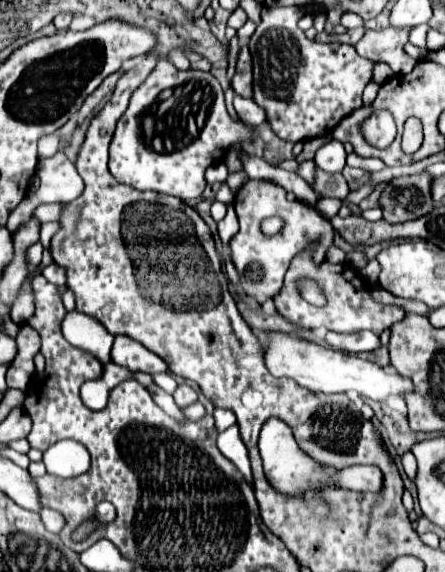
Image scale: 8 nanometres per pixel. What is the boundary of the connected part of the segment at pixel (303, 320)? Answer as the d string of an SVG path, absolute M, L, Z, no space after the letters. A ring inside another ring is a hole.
M302 252L292 260L292 264L286 272L286 278L284 278L284 286L282 286L280 294L274 298L274 304L276 304L278 312L294 326L302 326L302 328L324 326L324 328L328 328L332 332L340 332L340 334L352 334L352 332L362 332L362 330L372 330L374 334L382 334L382 330L386 326L392 326L406 316L406 312L400 306L392 306L392 304L374 300L370 294L370 288L362 282L362 278L358 276L358 272L354 268L350 268L348 264L330 264L330 262L322 262L320 266L316 266L312 262L310 252ZM302 276L308 276L322 286L324 294L328 296L326 308L312 308L308 302L304 302L300 298L296 280Z

